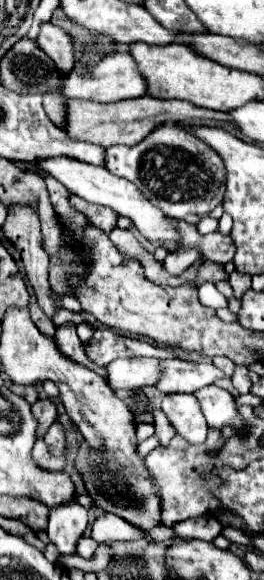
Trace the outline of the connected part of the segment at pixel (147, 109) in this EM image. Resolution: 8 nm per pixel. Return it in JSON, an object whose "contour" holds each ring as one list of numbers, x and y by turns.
{"contour":[[142,95,136,99,124,99,118,103,94,103,94,101,68,101,68,125,64,125,64,131,68,137,76,141,88,141,96,143,100,147,110,145,136,145,140,143,154,127,164,123,186,123,188,119,214,119,214,121,232,121,226,113,218,113,212,109,194,107,188,101,162,101,154,99,150,95]]}

